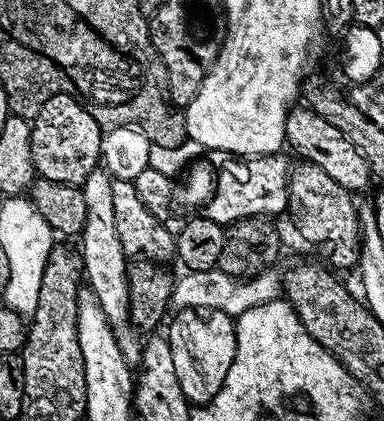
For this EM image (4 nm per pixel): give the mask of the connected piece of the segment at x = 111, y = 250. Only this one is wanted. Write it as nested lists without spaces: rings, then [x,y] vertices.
[[[98,168],[87,176],[81,186],[83,201],[87,204],[87,220],[79,235],[79,253],[84,281],[88,289],[95,292],[95,300],[99,300],[99,308],[103,308],[103,316],[107,316],[107,324],[119,344],[119,352],[130,368],[140,367],[142,335],[133,326],[129,318],[129,281],[125,271],[127,259],[123,252],[123,244],[119,244],[119,232],[115,229],[115,211],[111,200],[111,184],[114,179],[104,169]]]

